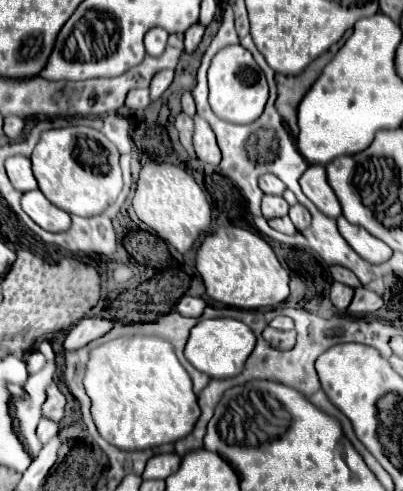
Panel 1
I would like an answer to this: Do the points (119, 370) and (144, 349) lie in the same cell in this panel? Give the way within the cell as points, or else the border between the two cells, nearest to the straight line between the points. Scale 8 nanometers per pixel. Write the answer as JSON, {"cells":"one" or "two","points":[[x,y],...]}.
{"cells":"one","points":[[142,367]]}

